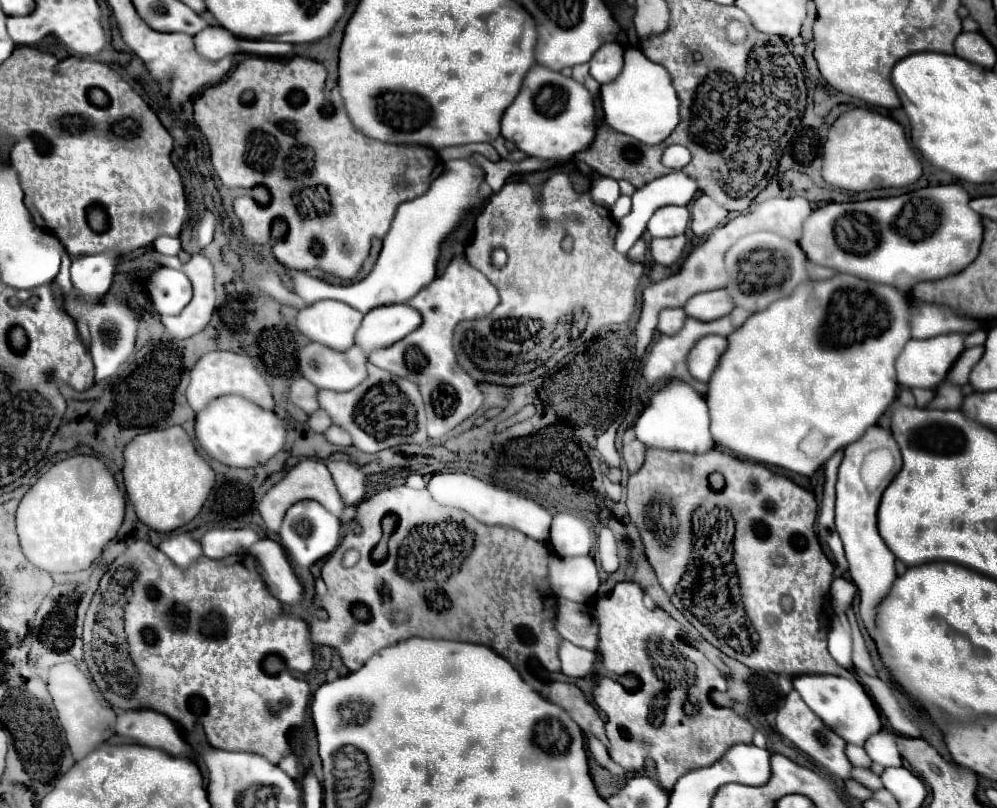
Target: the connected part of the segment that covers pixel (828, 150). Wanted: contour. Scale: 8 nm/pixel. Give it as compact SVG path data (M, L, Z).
M853 108L841 114L829 128L823 148L823 180L831 186L863 192L873 188L905 188L923 174L921 160L909 146L903 126L891 116Z

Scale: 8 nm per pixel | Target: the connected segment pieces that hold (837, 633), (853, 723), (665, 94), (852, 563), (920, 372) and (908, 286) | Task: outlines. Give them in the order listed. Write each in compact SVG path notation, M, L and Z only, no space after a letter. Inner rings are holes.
M835 616L829 630L829 652L847 670L853 670L851 662L851 628L845 616Z
M803 674L793 678L793 686L805 700L805 704L829 726L839 734L845 742L859 744L863 746L865 740L881 730L881 716L871 700L871 696L863 690L859 682L841 678L841 676L831 676L831 674Z
M625 48L623 72L611 84L601 86L601 106L607 126L645 144L663 142L679 124L679 98L671 84L671 74L659 64L647 60L637 48Z
M871 426L863 438L849 444L845 448L843 462L839 466L837 478L837 510L835 510L835 526L843 540L849 574L861 594L861 620L869 636L875 632L875 610L879 602L889 594L897 572L895 572L895 556L883 542L877 530L877 508L881 502L883 490L901 470L901 452L893 434L881 426ZM889 456L889 458L885 458Z
M945 334L927 340L909 340L897 358L897 380L907 388L929 388L933 390L937 384L945 380L945 372L953 366L957 356L963 352L963 334Z
M941 184L895 198L817 208L805 220L801 248L819 266L911 292L919 282L939 280L967 268L979 254L981 236L981 216L969 208L967 192L959 184Z

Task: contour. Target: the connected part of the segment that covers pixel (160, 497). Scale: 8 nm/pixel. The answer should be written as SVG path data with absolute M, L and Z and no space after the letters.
M181 426L139 434L125 446L123 480L137 518L157 532L171 532L191 522L215 486L215 470L203 460Z

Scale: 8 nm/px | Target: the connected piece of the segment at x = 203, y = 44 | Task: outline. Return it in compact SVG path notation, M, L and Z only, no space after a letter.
M209 26L203 32L199 32L195 38L195 50L197 54L201 54L203 58L207 58L209 62L217 62L221 58L225 58L227 54L235 54L239 52L239 46L235 44L235 36L221 28L221 26Z

